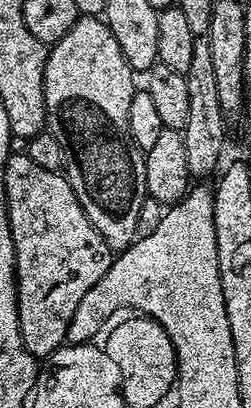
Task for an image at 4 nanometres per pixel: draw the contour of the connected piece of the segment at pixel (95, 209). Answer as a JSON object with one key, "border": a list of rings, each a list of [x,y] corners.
{"border":[[[97,16],[79,18],[72,30],[68,30],[68,34],[49,49],[44,66],[46,128],[52,138],[60,142],[60,150],[64,150],[64,175],[70,181],[80,206],[84,206],[84,214],[88,214],[100,238],[108,242],[110,251],[115,254],[123,252],[138,239],[140,206],[144,206],[148,198],[144,178],[146,157],[143,149],[137,148],[128,134],[128,106],[136,91],[134,79],[136,73],[128,66],[124,54],[120,54],[120,46],[116,46],[112,30],[108,30],[105,19]]]}

